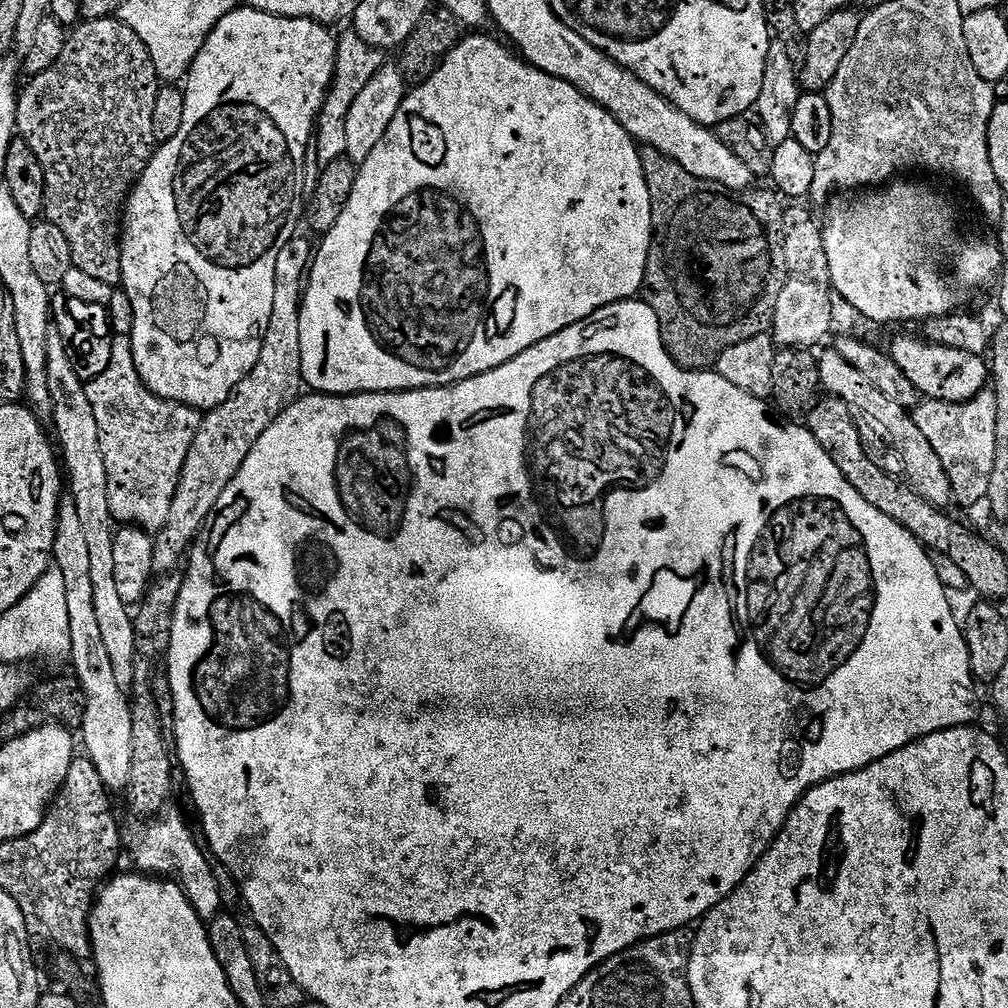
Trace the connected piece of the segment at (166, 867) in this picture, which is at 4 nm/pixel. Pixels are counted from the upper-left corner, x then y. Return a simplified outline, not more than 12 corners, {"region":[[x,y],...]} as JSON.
{"region":[[178,809],[127,833],[141,873],[176,872],[201,920],[221,915],[213,861]]}

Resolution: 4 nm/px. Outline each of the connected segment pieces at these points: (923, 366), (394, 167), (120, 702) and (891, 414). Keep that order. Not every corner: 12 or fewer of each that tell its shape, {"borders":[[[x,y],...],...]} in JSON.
{"borders":[[[898,337],[890,355],[921,397],[966,404],[990,368],[965,348]],[[468,34],[300,306],[313,393],[469,380],[643,289],[637,141]],[[60,502],[52,558],[66,578],[71,671],[86,694],[78,729],[105,786],[130,782],[129,693],[94,611],[78,506]],[[834,350],[820,387],[850,410],[866,454],[936,508],[950,478],[909,409]]]}

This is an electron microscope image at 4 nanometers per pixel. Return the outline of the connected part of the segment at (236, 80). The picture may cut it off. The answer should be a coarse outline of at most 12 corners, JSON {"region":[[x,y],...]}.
{"region":[[243,6],[128,193],[122,290],[154,395],[254,370],[336,69]]}

